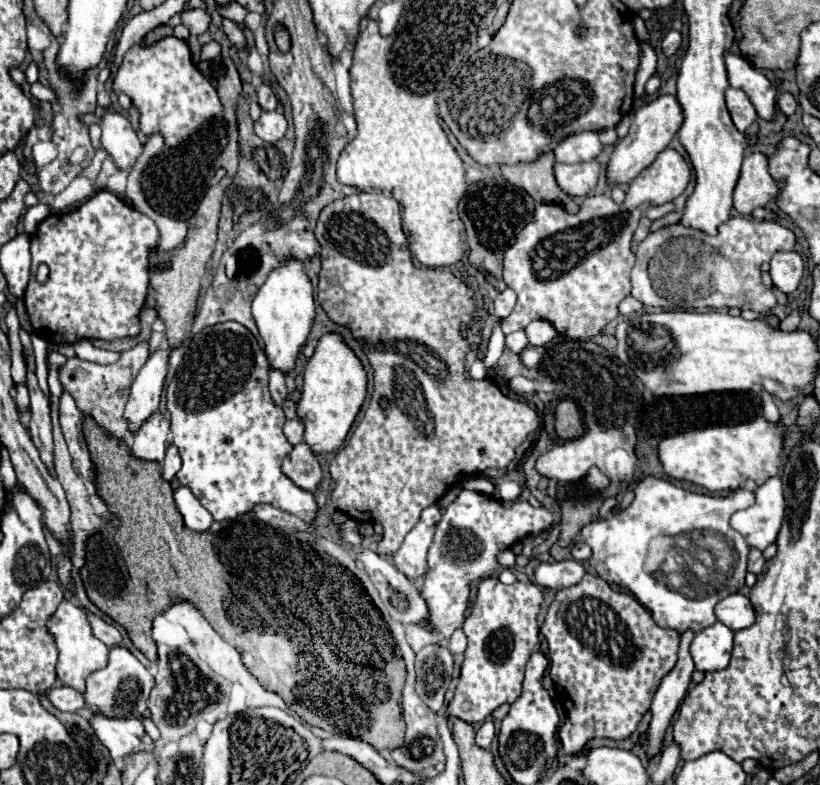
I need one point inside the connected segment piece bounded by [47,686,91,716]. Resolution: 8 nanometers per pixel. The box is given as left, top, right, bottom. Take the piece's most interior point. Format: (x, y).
(67, 699)

